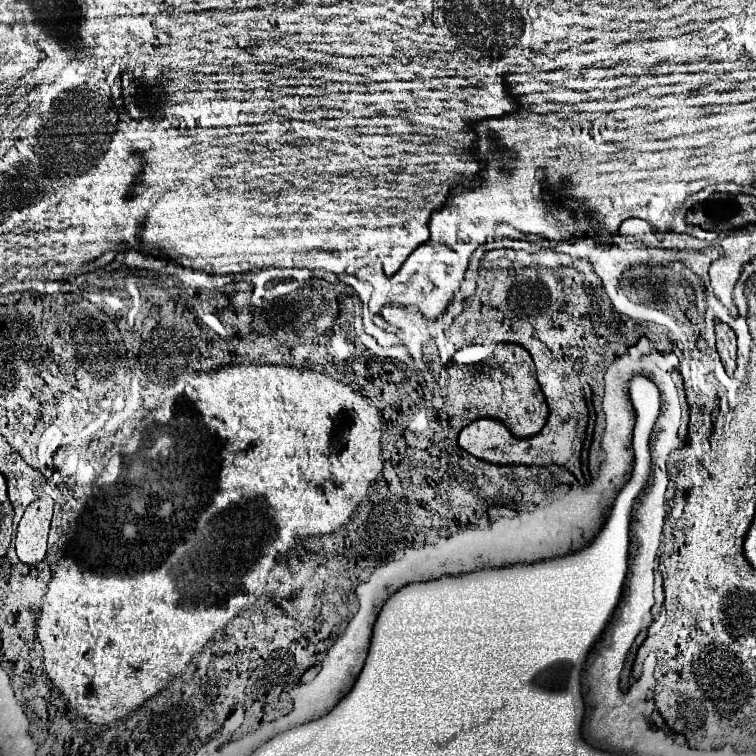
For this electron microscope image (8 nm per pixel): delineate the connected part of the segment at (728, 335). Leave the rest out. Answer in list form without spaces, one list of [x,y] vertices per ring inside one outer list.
[[[715,319],[715,335],[717,335],[717,351],[721,355],[721,361],[723,361],[725,369],[731,375],[733,369],[735,369],[735,351],[737,351],[735,333],[727,323]]]

